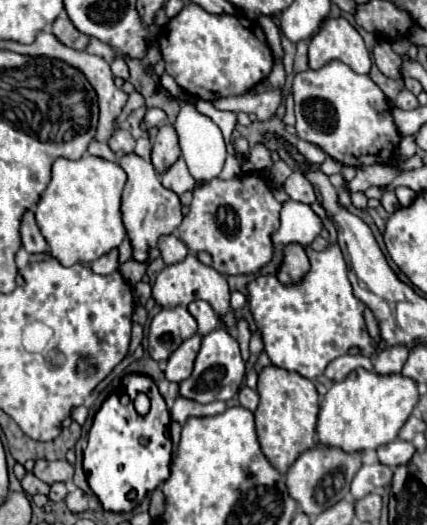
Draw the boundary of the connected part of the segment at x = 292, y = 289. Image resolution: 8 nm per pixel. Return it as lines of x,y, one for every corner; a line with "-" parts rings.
308,245
306,253
310,269
302,281
282,285
276,275
268,273
258,275
246,285
246,289
254,327
260,331
270,361
282,369
296,371
302,377
316,379
324,373
330,361
348,353
352,347
356,347
364,357
372,357
376,347
364,321
366,305
352,293
340,247
330,245
324,251
314,251

